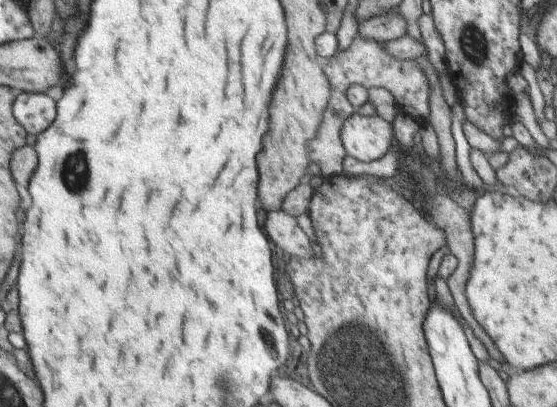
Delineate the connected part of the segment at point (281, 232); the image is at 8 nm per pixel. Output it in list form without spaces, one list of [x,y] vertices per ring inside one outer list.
[[[268,212],[264,230],[268,230],[268,238],[272,238],[272,242],[276,242],[282,252],[304,260],[314,257],[310,240],[295,222],[295,218],[286,212]]]

